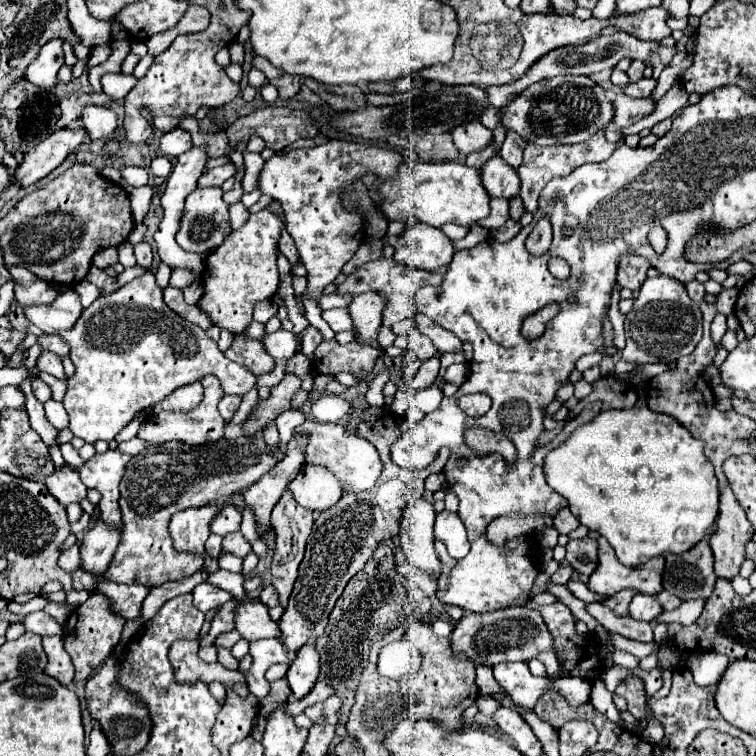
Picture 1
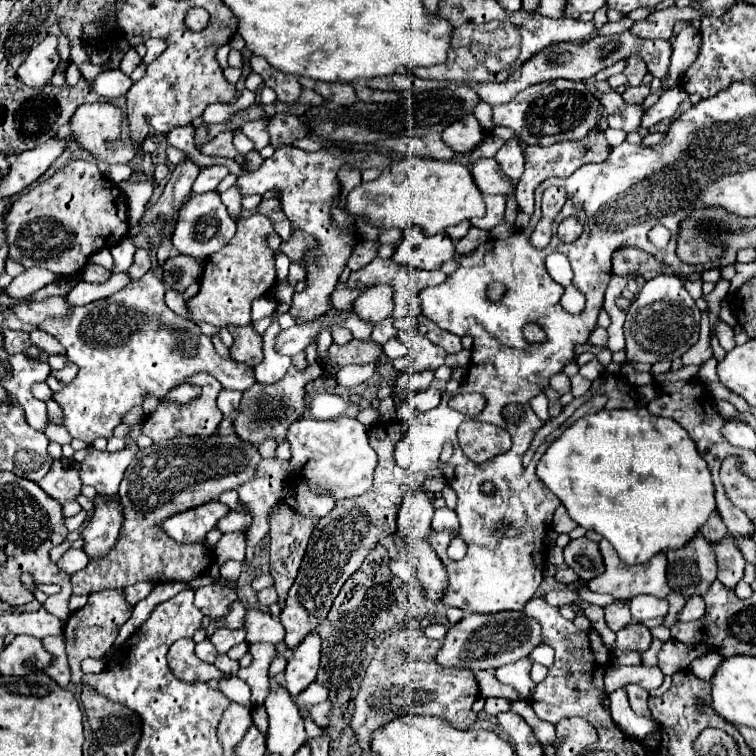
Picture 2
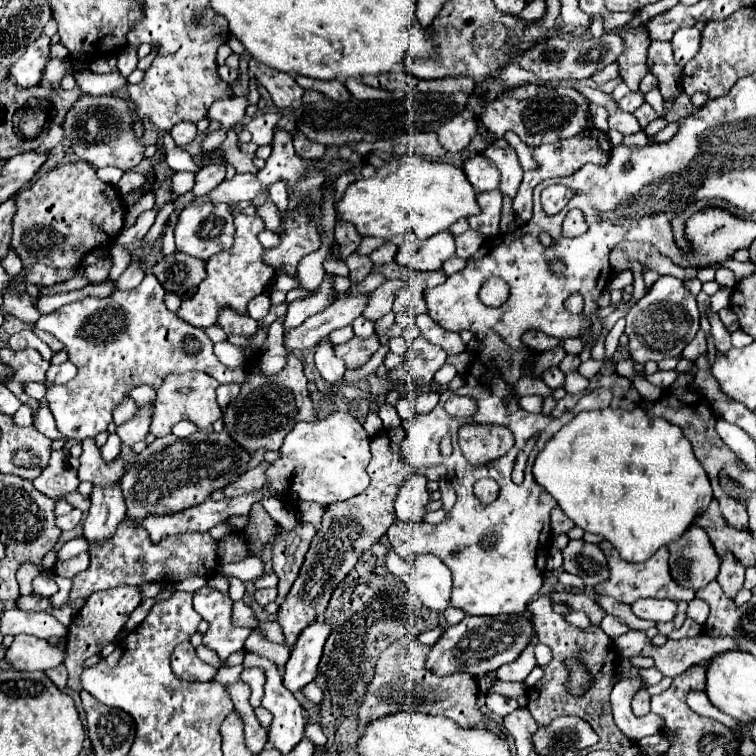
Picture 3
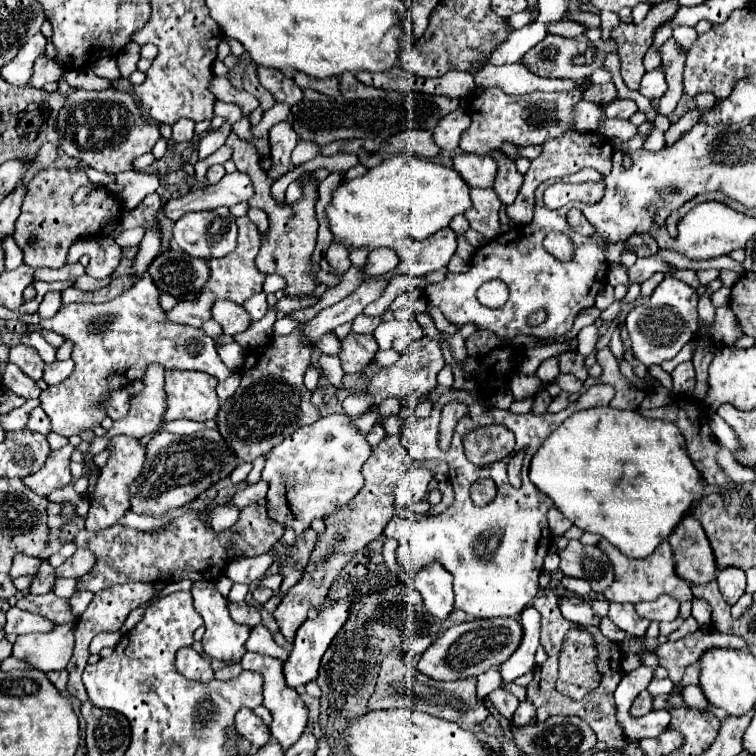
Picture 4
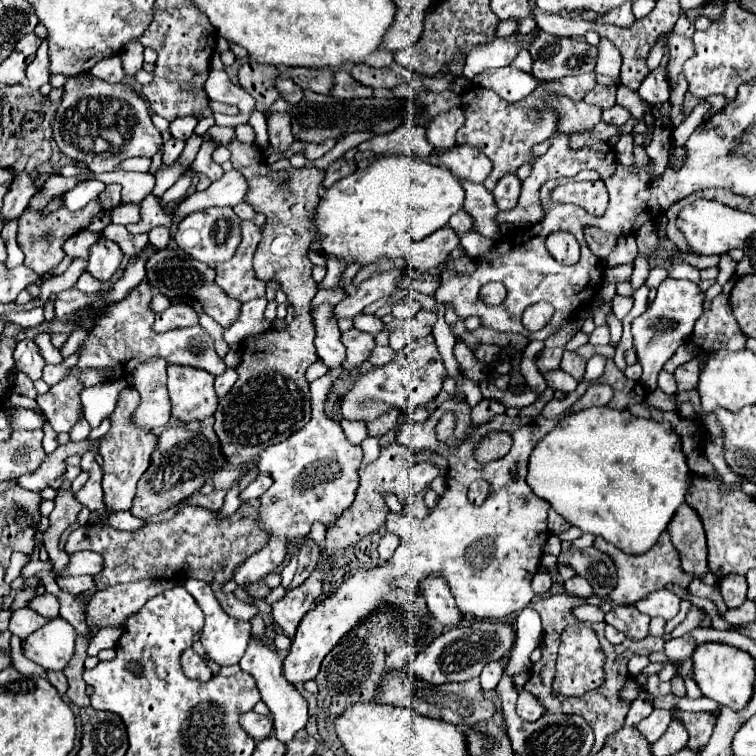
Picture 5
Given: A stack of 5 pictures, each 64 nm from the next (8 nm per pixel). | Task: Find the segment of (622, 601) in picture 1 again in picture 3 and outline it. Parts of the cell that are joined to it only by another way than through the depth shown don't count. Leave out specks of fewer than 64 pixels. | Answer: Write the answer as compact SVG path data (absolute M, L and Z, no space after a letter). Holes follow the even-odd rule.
M606 614L606 616L602 618L600 628L602 628L602 630L604 630L604 634L608 634L610 638L618 638L618 636L622 636L622 634L626 634L626 632L628 632L626 624L622 624L622 622L620 622L618 618L614 618L612 614Z

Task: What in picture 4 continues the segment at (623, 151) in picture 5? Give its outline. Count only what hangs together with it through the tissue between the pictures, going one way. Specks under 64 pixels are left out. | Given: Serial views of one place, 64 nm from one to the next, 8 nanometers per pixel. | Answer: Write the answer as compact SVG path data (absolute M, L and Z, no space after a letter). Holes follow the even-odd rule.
M606 120L596 134L602 136L602 140L612 140L612 138L620 138L622 142L628 142L630 138L636 136L636 126L630 120Z

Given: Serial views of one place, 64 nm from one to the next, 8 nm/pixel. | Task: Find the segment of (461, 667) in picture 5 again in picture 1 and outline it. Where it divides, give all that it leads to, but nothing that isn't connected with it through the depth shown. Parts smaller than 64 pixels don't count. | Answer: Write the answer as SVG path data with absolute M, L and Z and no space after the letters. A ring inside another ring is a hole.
M504 608L486 614L468 614L452 630L452 652L464 654L476 666L532 660L542 650L552 650L552 636L546 630L542 616L528 608Z

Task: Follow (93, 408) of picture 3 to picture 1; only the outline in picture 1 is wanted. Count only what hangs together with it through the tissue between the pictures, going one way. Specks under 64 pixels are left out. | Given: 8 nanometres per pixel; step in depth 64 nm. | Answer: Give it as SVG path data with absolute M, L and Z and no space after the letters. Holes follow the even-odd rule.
M148 270L120 290L100 296L88 308L84 308L80 320L68 328L68 332L56 332L70 346L70 360L76 364L76 374L68 380L68 390L62 400L70 416L68 428L74 436L88 444L94 444L96 440L110 442L140 410L164 400L164 396L168 396L172 390L200 380L200 376L214 374L226 394L242 396L256 386L252 372L248 372L242 364L228 360L204 330L180 318L164 304L162 288L152 278L154 272Z

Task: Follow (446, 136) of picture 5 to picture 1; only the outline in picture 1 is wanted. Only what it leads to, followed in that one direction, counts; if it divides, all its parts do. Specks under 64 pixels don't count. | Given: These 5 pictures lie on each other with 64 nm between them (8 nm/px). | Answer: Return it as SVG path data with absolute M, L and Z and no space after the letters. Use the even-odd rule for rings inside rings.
M472 120L468 124L458 124L456 128L450 130L450 134L458 152L464 156L482 150L492 140L492 132L484 128L478 120Z

